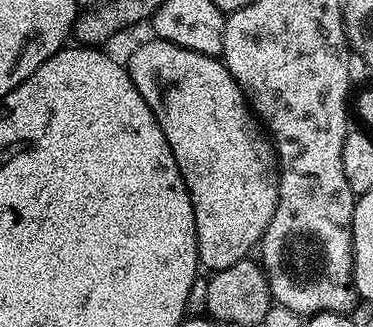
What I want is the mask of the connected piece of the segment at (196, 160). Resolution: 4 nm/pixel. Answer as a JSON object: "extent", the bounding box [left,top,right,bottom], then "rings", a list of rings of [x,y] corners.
{"extent":[127,37,279,273],"rings":[[[156,37],[150,38],[150,40],[150,43],[145,43],[142,47],[135,48],[133,56],[127,59],[129,76],[131,81],[135,81],[135,89],[139,89],[139,93],[143,93],[143,101],[147,101],[151,113],[155,113],[155,121],[159,121],[159,129],[163,129],[163,137],[167,137],[167,145],[171,145],[171,153],[179,165],[179,173],[183,177],[185,188],[195,213],[197,257],[200,266],[204,270],[206,267],[206,272],[209,273],[222,271],[231,265],[235,265],[235,261],[243,261],[250,258],[252,251],[249,250],[252,247],[254,250],[260,244],[267,225],[271,223],[271,217],[275,213],[275,205],[279,197],[279,164],[277,153],[273,146],[272,138],[267,134],[264,126],[260,122],[255,121],[254,112],[251,110],[244,93],[241,92],[239,85],[233,80],[231,73],[225,68],[225,64],[220,58],[204,55],[203,53],[195,53],[191,49],[183,49],[171,41],[163,41]]]}

